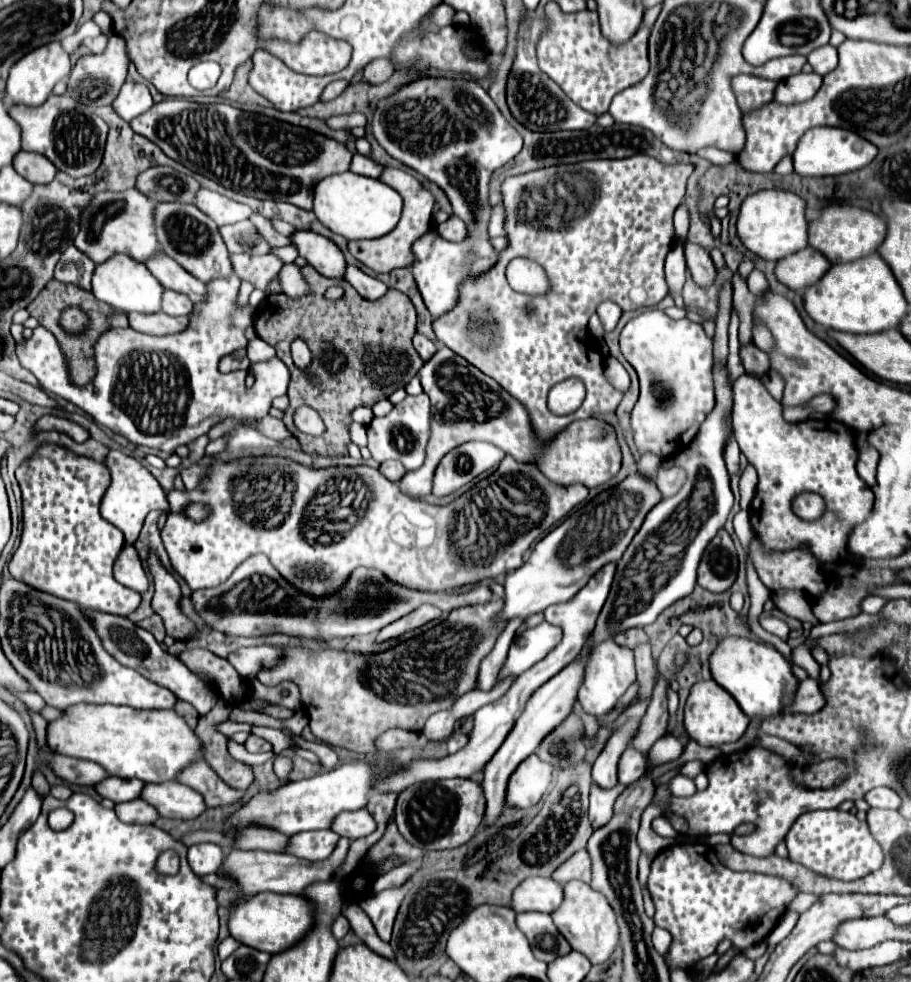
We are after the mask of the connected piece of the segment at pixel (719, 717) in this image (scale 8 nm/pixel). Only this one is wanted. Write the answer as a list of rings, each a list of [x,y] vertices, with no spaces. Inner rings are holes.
[[[714,680],[696,682],[690,688],[690,696],[684,706],[684,728],[690,734],[690,738],[696,740],[700,746],[716,748],[726,742],[736,742],[746,732],[748,724],[750,724],[750,718],[744,714],[738,702]]]

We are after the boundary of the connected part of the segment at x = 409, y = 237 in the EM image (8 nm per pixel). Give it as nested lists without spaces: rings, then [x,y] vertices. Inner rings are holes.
[[[386,166],[380,174],[380,180],[388,186],[392,186],[404,200],[404,210],[402,210],[402,218],[398,222],[398,226],[382,238],[376,240],[356,240],[356,242],[348,242],[348,250],[350,254],[360,260],[362,264],[366,264],[368,268],[372,268],[374,272],[390,272],[394,268],[406,268],[412,264],[414,256],[412,256],[412,242],[418,240],[418,236],[422,236],[424,232],[428,232],[430,228],[430,220],[432,220],[432,210],[434,210],[434,196],[408,172]]]

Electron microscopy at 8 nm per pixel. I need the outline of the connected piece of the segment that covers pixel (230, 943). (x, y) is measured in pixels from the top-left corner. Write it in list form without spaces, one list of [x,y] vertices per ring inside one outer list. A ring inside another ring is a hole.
[[[228,936],[228,938],[224,938],[220,944],[218,944],[218,956],[220,956],[220,960],[224,960],[224,958],[228,958],[236,948],[238,948],[240,944],[232,938],[232,936]]]

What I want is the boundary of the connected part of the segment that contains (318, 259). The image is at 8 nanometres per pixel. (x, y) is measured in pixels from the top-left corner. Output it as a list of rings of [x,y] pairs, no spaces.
[[[296,230],[290,236],[292,244],[298,248],[298,254],[302,258],[306,258],[306,262],[310,266],[314,266],[314,270],[326,278],[342,278],[344,270],[346,270],[346,260],[340,252],[340,248],[316,234],[316,232],[304,232],[304,230]]]

